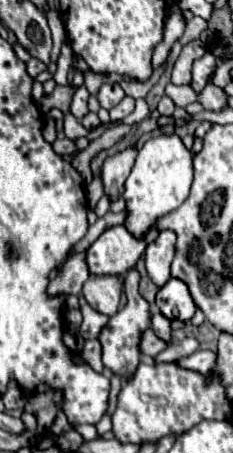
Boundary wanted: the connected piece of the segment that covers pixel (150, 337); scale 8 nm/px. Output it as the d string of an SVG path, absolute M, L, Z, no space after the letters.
M148 328L148 330L144 332L142 342L140 342L140 350L142 350L142 354L146 354L146 356L150 356L150 358L154 358L158 352L166 350L168 346L170 346L170 342L160 340L160 338L152 332L152 328Z

